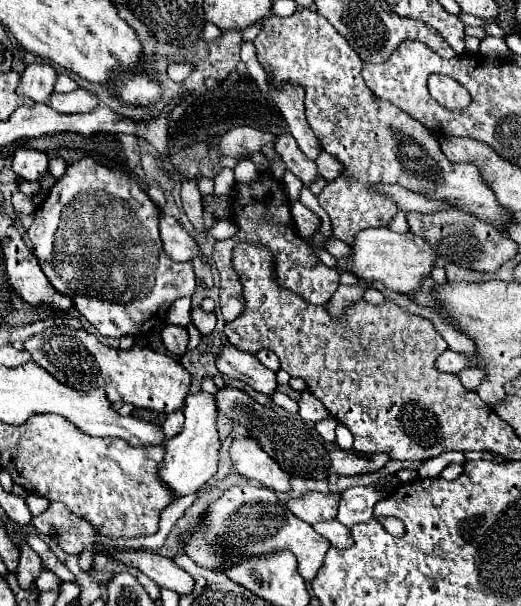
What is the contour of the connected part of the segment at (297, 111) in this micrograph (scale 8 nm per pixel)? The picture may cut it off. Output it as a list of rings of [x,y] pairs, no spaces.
[[[269,83],[271,87],[271,93],[273,93],[273,99],[275,99],[275,105],[279,107],[281,115],[285,117],[287,125],[289,125],[289,131],[291,135],[297,139],[297,145],[301,147],[301,151],[307,155],[307,159],[315,161],[317,155],[321,153],[321,147],[319,147],[319,141],[315,139],[307,119],[305,119],[305,111],[303,111],[303,89],[301,87],[289,87],[289,85],[283,85],[283,89],[273,89],[273,85]]]

